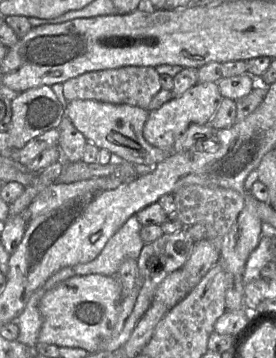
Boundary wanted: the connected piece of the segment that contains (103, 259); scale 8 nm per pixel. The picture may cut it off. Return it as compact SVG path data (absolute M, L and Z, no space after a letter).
M132 215L107 241L95 259L72 267L75 275L116 276L123 261L138 259L145 244L140 236L141 227L136 215Z

